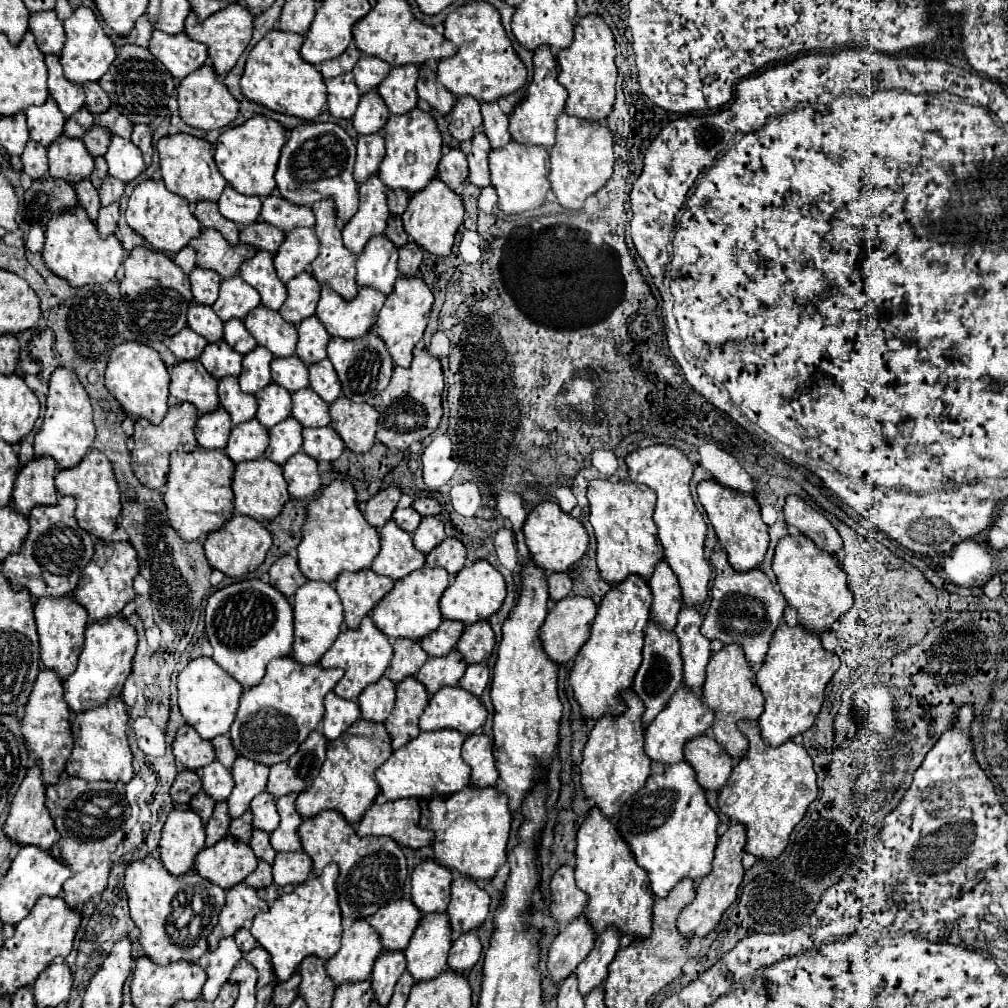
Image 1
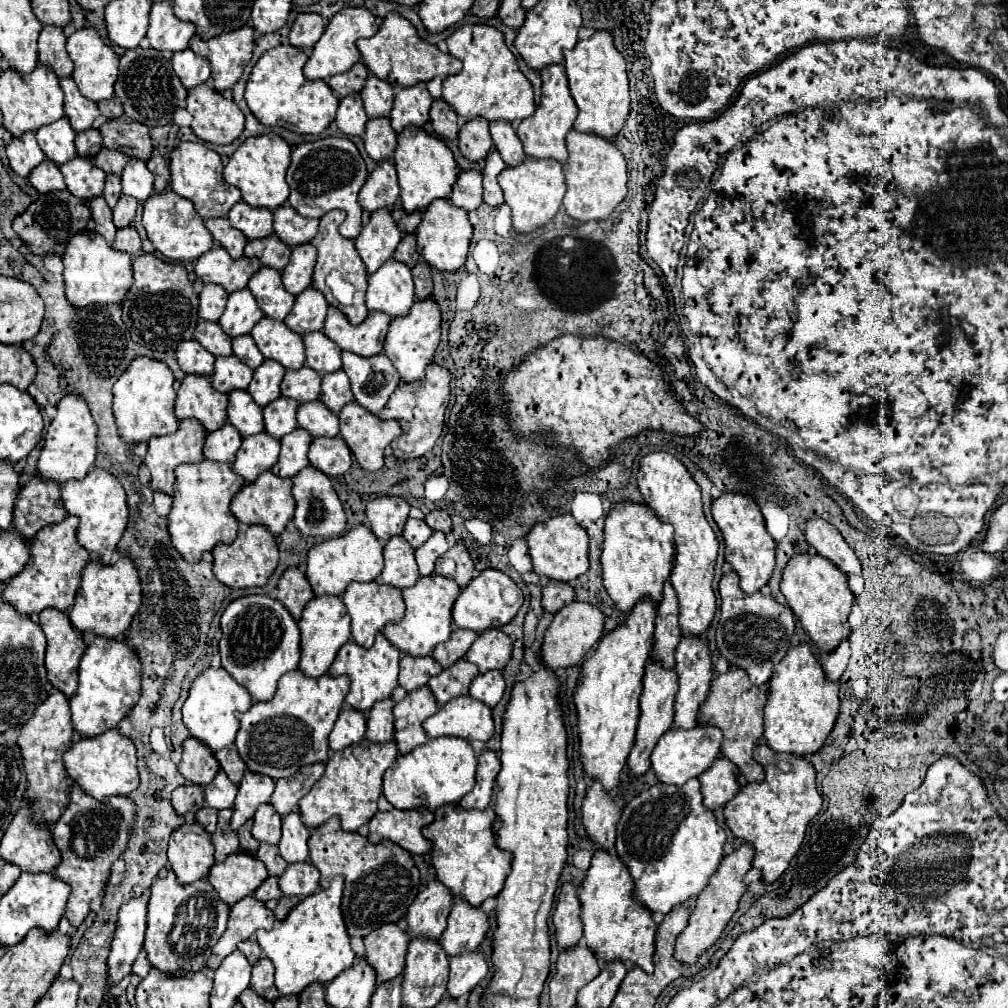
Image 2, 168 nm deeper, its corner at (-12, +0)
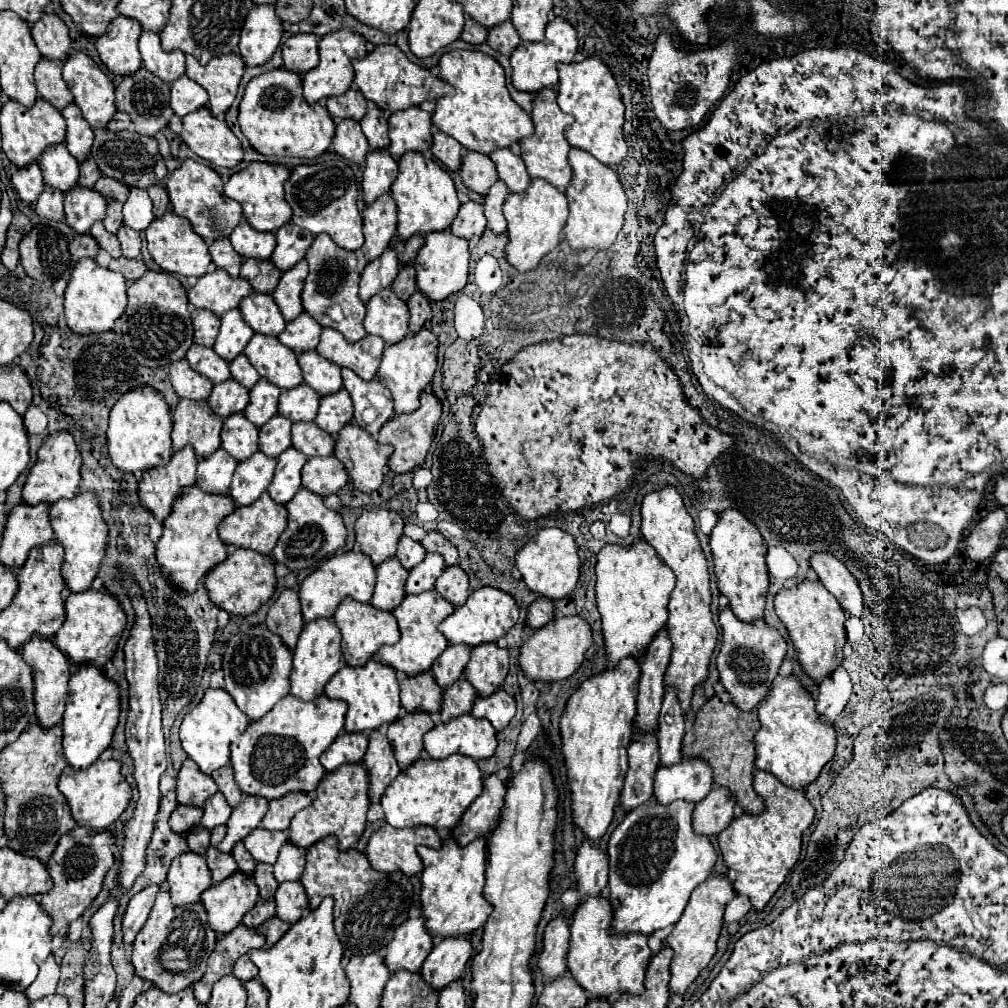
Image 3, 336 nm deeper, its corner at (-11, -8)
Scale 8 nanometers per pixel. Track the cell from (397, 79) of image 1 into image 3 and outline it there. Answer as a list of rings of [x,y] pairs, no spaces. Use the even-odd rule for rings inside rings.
[[[409,107],[391,113],[389,139],[389,153],[397,161],[405,151],[423,153],[431,147],[431,115],[421,107]]]

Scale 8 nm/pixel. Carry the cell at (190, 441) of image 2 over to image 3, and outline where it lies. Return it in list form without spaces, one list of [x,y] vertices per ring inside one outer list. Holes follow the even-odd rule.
[[[185,447],[175,451],[167,465],[153,467],[141,475],[139,497],[159,521],[171,513],[181,487],[195,485],[195,469],[197,455],[191,447]]]

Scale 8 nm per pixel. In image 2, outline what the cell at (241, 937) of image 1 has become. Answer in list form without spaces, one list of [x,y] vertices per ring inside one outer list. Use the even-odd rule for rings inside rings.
[[[250,939],[250,941],[242,941],[242,943],[238,945],[238,951],[244,953],[252,965],[254,965],[254,963],[260,959],[260,955],[262,955],[262,953],[260,953],[260,947],[256,945],[254,939]]]

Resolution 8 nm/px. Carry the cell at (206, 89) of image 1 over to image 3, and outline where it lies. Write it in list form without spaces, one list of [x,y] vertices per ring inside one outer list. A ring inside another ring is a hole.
[[[207,107],[183,117],[183,141],[199,157],[219,167],[233,167],[243,159],[243,147],[223,117],[211,115]]]

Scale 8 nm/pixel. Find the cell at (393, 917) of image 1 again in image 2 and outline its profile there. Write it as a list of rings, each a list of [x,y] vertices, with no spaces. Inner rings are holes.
[[[398,923],[382,925],[364,939],[364,959],[376,971],[376,983],[382,985],[400,977],[410,937]]]

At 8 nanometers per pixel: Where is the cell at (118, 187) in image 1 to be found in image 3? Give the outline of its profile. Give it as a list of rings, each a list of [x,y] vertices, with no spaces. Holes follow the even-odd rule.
[[[121,225],[119,227],[119,233],[117,233],[117,239],[121,243],[121,251],[125,257],[139,257],[139,249],[141,249],[141,237],[135,229],[127,227],[127,225]]]

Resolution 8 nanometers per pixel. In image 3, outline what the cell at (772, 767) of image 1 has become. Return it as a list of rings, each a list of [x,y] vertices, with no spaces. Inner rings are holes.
[[[755,771],[753,787],[765,799],[765,809],[759,815],[743,813],[733,819],[719,833],[719,849],[729,869],[735,869],[735,891],[747,895],[753,909],[763,909],[775,895],[779,885],[785,881],[789,871],[799,859],[801,837],[815,819],[815,807],[807,799],[805,791],[797,791],[781,783],[767,771]]]

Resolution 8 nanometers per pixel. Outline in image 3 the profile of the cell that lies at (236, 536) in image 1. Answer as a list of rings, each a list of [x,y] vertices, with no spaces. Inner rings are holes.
[[[235,549],[223,563],[211,569],[205,577],[205,587],[209,589],[211,601],[231,615],[249,615],[257,611],[275,591],[275,571],[273,557],[251,549]]]

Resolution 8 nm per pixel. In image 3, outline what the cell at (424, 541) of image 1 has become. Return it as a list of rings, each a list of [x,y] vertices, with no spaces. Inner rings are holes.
[[[427,553],[425,559],[409,571],[405,593],[411,595],[411,593],[429,591],[435,585],[437,577],[441,575],[443,567],[445,567],[443,555],[439,555],[439,553]]]

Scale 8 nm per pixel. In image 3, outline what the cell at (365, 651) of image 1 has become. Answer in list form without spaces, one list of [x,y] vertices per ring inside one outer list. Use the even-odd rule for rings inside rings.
[[[369,659],[363,667],[351,667],[345,665],[335,673],[329,683],[325,685],[325,695],[333,699],[343,699],[349,705],[349,711],[345,715],[345,731],[363,731],[369,733],[373,729],[379,729],[381,725],[387,725],[399,717],[401,703],[399,703],[399,683],[395,669],[389,665],[383,665],[375,659]]]

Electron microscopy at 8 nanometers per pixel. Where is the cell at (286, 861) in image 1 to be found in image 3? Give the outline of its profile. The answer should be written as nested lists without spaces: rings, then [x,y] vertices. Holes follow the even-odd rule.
[[[299,881],[279,883],[275,901],[277,901],[277,917],[281,917],[287,923],[299,921],[305,915],[305,911],[309,911],[309,899],[305,887]]]

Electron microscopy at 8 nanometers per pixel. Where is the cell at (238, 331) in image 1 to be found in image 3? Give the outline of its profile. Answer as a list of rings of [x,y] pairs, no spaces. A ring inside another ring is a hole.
[[[241,353],[239,357],[235,357],[231,363],[229,363],[229,367],[231,367],[231,377],[233,379],[237,379],[241,385],[245,385],[247,389],[251,389],[257,381],[259,381],[259,373],[255,371],[255,367],[251,365],[251,361]]]

